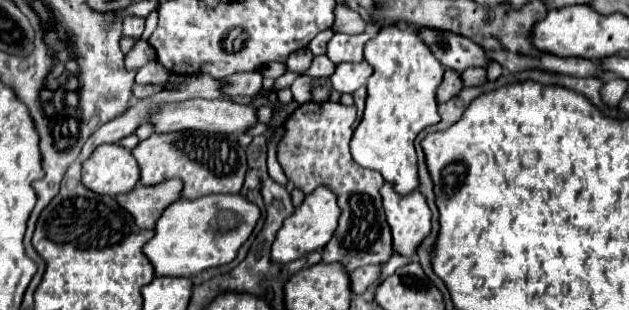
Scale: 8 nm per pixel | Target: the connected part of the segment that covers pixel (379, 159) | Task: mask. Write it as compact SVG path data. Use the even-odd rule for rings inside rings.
M395 25L383 27L379 35L365 45L365 61L373 67L373 75L367 83L363 119L351 139L351 155L361 167L379 171L383 179L393 185L395 193L409 195L419 191L421 185L413 141L421 129L439 121L435 89L437 83L441 83L445 67L441 67L429 47L417 39L417 31L401 31Z

